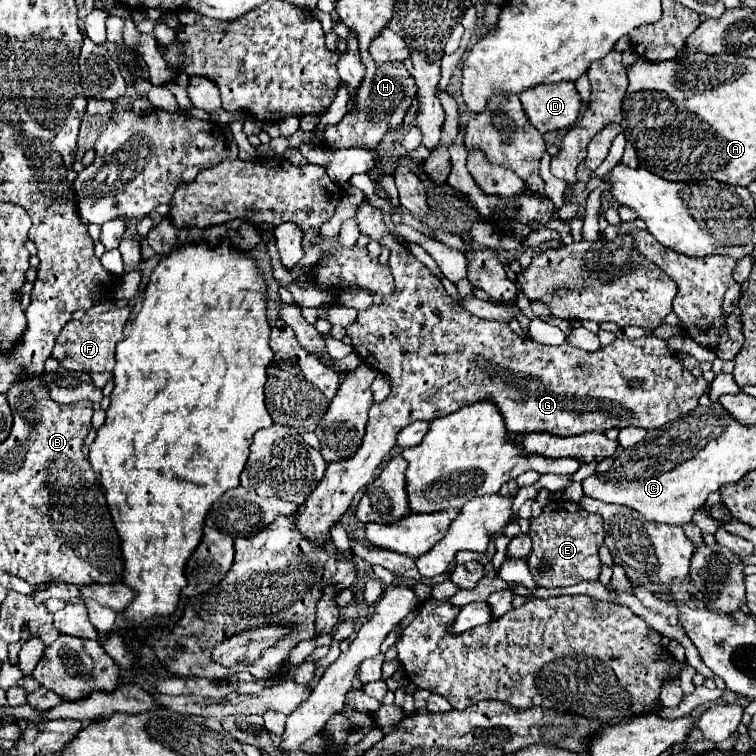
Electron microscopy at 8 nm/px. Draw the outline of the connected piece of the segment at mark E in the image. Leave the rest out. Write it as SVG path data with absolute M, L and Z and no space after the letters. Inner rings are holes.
M549 501L543 507L543 513L531 519L529 537L533 541L531 557L527 557L529 571L539 587L569 587L581 581L597 581L601 575L599 547L605 541L603 519L599 515L585 511L579 503L573 501ZM547 563L547 571L539 571Z

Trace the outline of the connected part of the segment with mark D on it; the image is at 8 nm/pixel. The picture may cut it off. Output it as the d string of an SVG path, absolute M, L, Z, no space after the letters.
M571 81L537 85L519 95L529 123L541 133L571 127L581 111L581 99Z

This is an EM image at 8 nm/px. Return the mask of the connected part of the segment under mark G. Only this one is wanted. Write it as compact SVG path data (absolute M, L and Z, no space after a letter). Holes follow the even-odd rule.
M363 201L355 217L361 233L365 233L371 241L377 241L383 249L389 249L389 267L395 277L395 291L389 297L385 297L381 305L371 305L359 311L355 323L347 327L347 337L351 339L351 347L359 353L363 361L369 363L369 367L389 375L391 393L385 401L371 405L369 423L359 451L351 459L329 463L319 487L311 491L307 503L303 503L303 507L299 509L299 533L305 539L311 539L311 543L331 543L331 529L349 509L355 493L373 481L375 469L381 465L385 455L397 445L399 431L417 419L433 421L451 415L461 407L479 401L491 401L503 415L509 433L545 431L551 435L569 437L589 431L603 433L611 427L621 429L629 425L641 429L657 429L693 411L697 407L699 397L709 391L709 381L705 381L702 376L693 377L687 369L683 369L679 357L667 349L667 343L653 335L633 341L615 339L611 345L601 347L597 351L583 351L569 347L569 343L563 343L559 347L547 347L533 339L525 339L513 333L507 323L477 319L475 315L459 307L459 303L445 291L439 277L433 275L431 269L425 267L421 261L417 261L411 255L411 251L403 243L399 243L395 235L389 233L383 213L379 209L371 207L369 201ZM633 381L641 381L641 385L631 387ZM603 401L613 403L613 415L605 411Z

